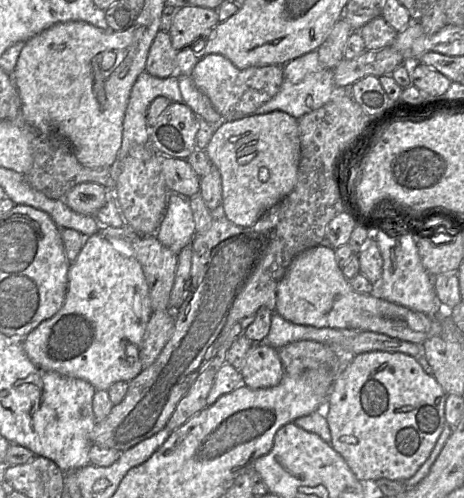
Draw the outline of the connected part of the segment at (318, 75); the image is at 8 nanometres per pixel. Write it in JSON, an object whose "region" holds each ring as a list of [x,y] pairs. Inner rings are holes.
{"region":[[[317,51],[309,52],[291,60],[282,67],[283,82],[280,90],[273,98],[262,104],[254,114],[265,114],[280,110],[299,119],[303,115],[319,109],[333,98],[333,91],[337,87],[334,82],[334,71],[320,63]]]}

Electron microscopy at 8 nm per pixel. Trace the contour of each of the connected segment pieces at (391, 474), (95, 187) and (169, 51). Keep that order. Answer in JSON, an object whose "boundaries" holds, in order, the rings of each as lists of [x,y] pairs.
{"boundaries":[[[[365,352],[354,356],[336,377],[322,409],[327,419],[331,446],[337,451],[359,481],[386,478],[405,481],[428,459],[446,426],[447,394],[428,375],[416,358],[399,352]]],[[[80,183],[66,194],[64,201],[72,211],[95,217],[106,203],[106,190],[97,183]]],[[[159,30],[149,49],[145,71],[158,78],[177,74],[177,52],[172,46],[169,32]]]]}

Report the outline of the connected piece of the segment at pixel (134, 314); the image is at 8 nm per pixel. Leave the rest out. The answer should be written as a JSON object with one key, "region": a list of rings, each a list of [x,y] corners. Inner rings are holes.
{"region":[[[95,233],[85,238],[84,245],[80,253],[78,254],[76,260],[71,263],[69,267],[68,287],[63,306],[54,316],[42,321],[23,339],[23,348],[25,350],[25,353],[32,361],[32,363],[35,364],[37,367],[45,371],[53,371],[66,376],[83,379],[91,383],[96,388],[96,390],[106,391],[112,384],[117,381],[130,382],[143,370],[140,360],[140,351],[146,327],[152,314],[151,300],[149,295],[149,287],[142,267],[138,260],[132,255],[127,255],[127,252],[121,252],[124,250],[120,250],[120,247],[115,247],[123,246],[125,248],[128,248],[124,244],[125,242],[121,242],[113,238],[105,238],[99,233]]]}

